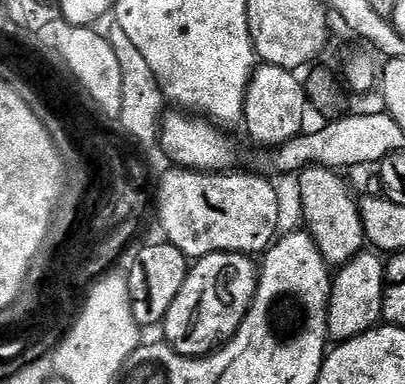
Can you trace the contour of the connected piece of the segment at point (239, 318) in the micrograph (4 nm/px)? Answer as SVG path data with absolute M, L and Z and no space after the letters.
M214 252L198 257L190 265L185 286L173 298L161 325L166 343L184 358L202 358L227 343L241 326L257 290L256 261L242 252Z

